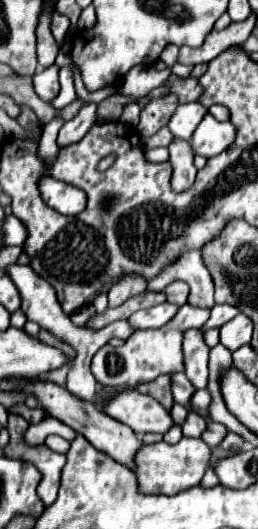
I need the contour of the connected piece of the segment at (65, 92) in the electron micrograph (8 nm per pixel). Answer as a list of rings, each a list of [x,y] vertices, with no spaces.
[[[62,67],[60,69],[60,91],[52,101],[54,109],[62,109],[66,105],[70,105],[76,99],[76,91],[74,91],[74,73],[70,71],[70,67]]]

